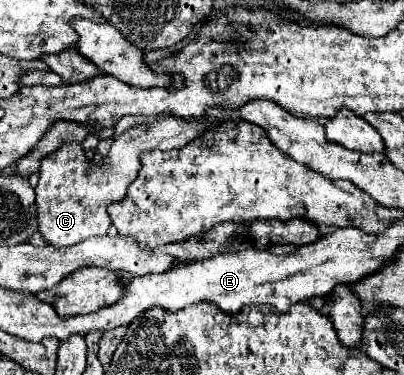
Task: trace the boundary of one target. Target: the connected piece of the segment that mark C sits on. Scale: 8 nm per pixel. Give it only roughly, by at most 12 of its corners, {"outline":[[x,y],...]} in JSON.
{"outline":[[80,143],[42,159],[38,233],[106,235],[136,169],[92,171]]}

